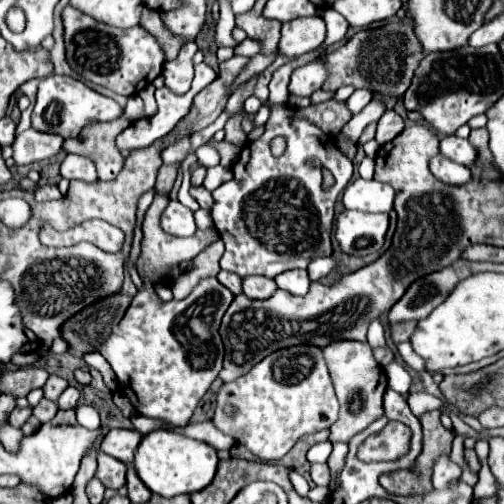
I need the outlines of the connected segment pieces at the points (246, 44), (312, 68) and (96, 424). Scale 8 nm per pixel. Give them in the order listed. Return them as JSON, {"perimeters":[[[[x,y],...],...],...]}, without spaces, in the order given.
{"perimeters":[[[[246,38],[246,40],[234,50],[234,54],[246,56],[246,58],[250,58],[250,56],[254,56],[254,54],[258,54],[258,52],[260,52],[260,44],[258,44],[258,42],[250,42],[250,38]]],[[[314,60],[302,68],[296,68],[292,72],[292,78],[290,78],[290,84],[288,84],[288,92],[292,96],[306,96],[310,98],[312,92],[320,90],[324,80],[326,80],[328,72],[326,72],[326,66],[322,64],[322,60]]],[[[86,404],[76,406],[76,420],[78,420],[78,424],[82,424],[88,430],[100,428],[100,416],[94,406],[86,406]]]]}

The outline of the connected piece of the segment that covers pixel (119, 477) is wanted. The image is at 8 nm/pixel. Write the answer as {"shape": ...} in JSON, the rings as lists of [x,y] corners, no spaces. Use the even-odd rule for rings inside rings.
{"shape":[[[98,452],[98,470],[94,474],[106,488],[122,488],[126,482],[126,464],[112,456]]]}

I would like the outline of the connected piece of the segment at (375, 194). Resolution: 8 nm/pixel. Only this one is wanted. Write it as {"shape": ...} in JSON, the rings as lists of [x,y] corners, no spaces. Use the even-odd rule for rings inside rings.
{"shape":[[[354,180],[342,194],[342,204],[348,210],[362,212],[390,212],[394,202],[394,190],[388,184],[376,180]]]}

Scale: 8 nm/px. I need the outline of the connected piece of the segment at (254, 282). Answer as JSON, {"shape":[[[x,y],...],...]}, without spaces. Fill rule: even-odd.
{"shape":[[[246,276],[244,278],[244,294],[254,300],[270,298],[278,290],[276,282],[266,276]]]}

